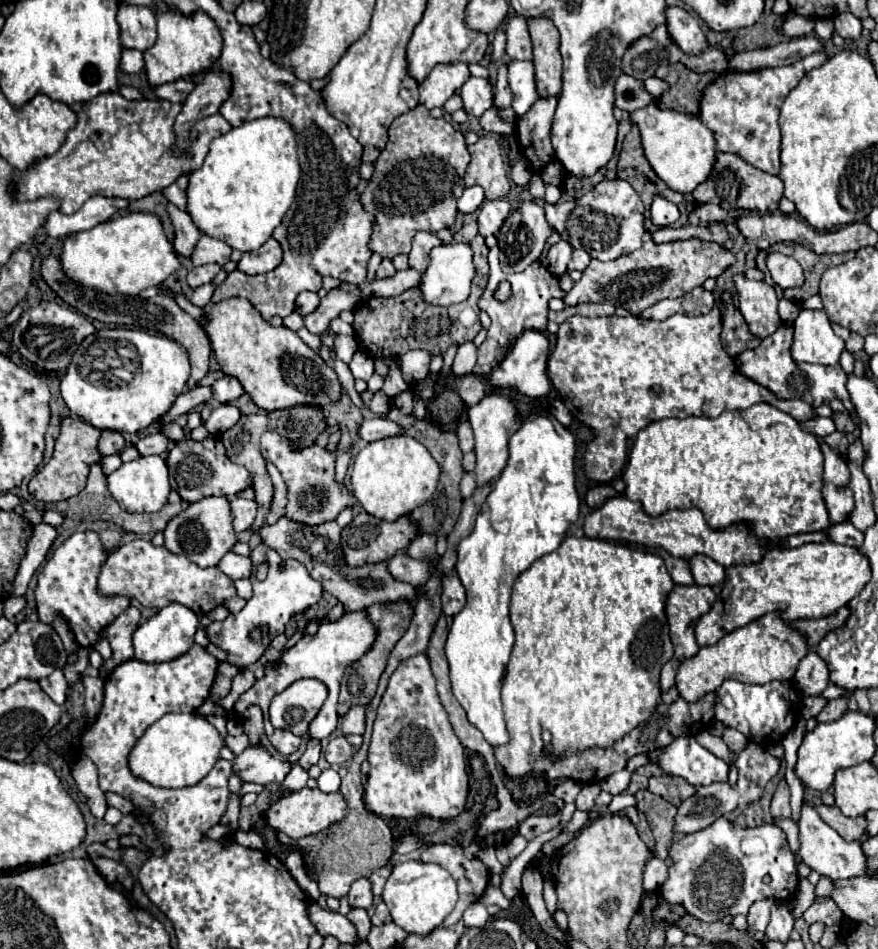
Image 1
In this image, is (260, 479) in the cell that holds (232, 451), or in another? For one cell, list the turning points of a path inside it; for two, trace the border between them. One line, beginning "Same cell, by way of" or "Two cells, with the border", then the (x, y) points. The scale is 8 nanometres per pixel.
Same cell, by way of (260, 477)

